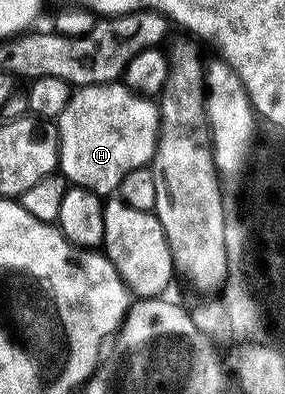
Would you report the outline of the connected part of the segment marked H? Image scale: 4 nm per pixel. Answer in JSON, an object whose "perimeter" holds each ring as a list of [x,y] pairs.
{"perimeter":[[[122,81],[77,88],[56,120],[61,174],[75,187],[113,196],[132,169],[147,166],[154,158],[160,111],[150,103]]]}

